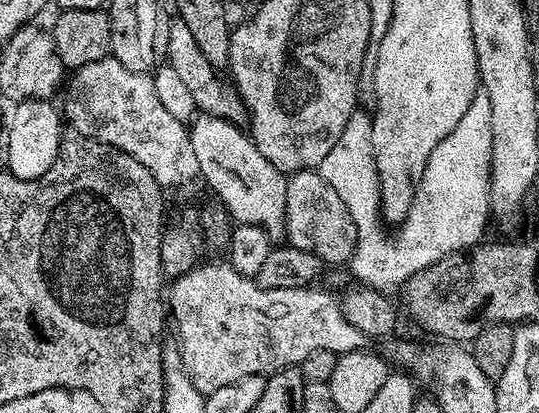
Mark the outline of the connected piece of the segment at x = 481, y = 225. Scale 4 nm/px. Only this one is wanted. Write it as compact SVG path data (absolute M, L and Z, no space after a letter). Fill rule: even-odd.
M478 89L475 100L471 100L471 108L463 115L463 120L455 124L455 132L439 144L435 144L435 152L425 165L423 180L415 194L415 200L409 209L409 215L405 221L396 227L397 234L388 234L384 230L381 216L381 189L379 188L379 176L375 168L375 156L371 144L372 117L368 113L355 112L351 120L347 120L347 128L343 128L339 140L335 140L331 152L323 156L319 172L343 204L347 204L347 212L351 212L351 220L355 220L357 229L357 250L349 259L348 269L353 269L355 277L366 287L373 287L382 292L392 292L396 286L404 287L419 272L423 272L431 264L438 262L449 254L468 251L478 245L486 237L485 225L491 219L491 207L489 205L490 174L493 171L493 137L491 136L491 100L487 98L485 89Z

